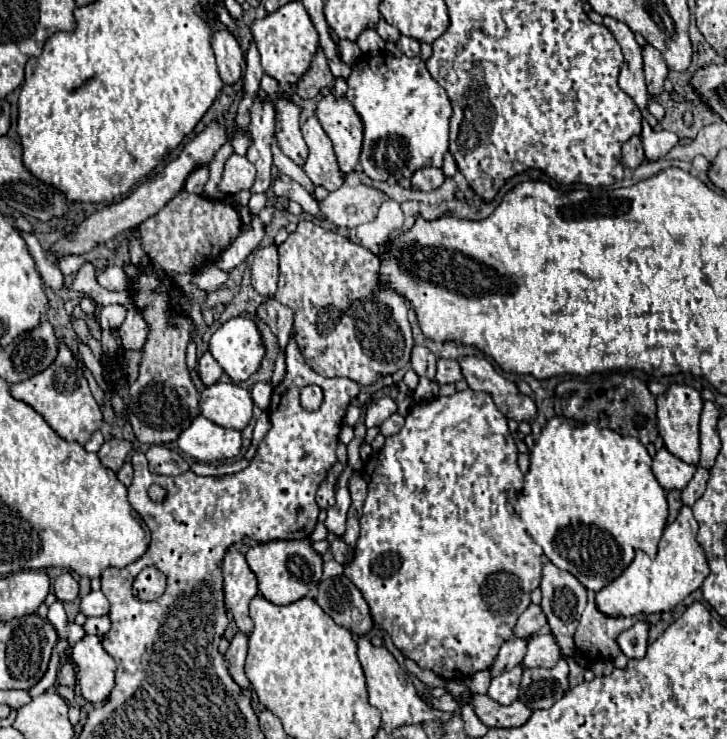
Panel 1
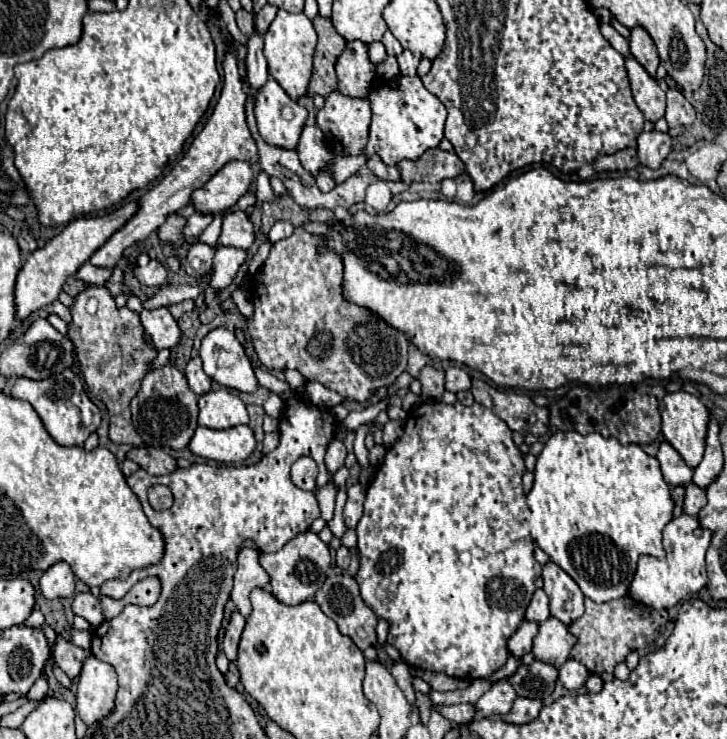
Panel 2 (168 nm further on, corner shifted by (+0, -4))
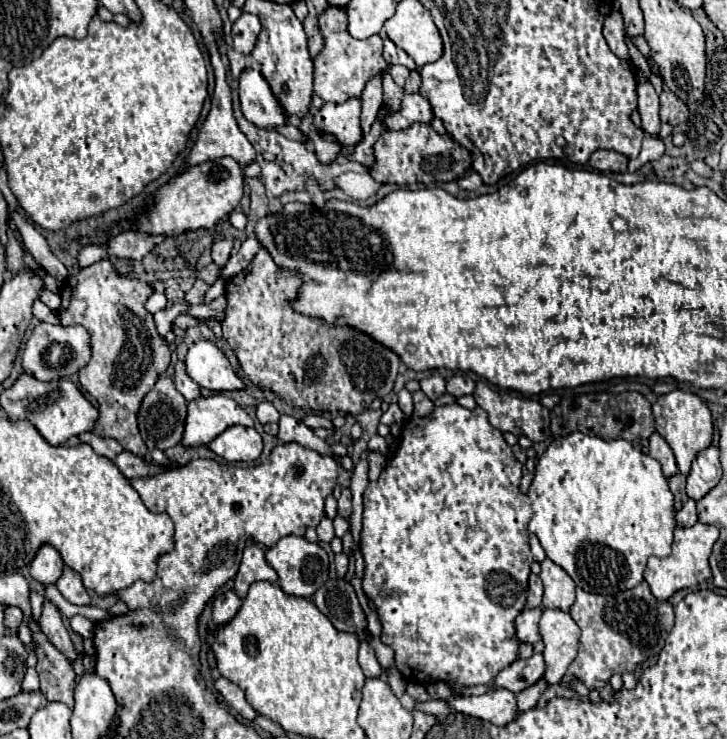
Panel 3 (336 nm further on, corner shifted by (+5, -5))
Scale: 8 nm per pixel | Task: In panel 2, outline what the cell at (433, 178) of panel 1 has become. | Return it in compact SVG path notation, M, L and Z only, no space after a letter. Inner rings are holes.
M434 148L422 156L422 160L402 160L398 164L404 182L424 182L424 184L438 184L444 178L456 178L464 172L464 164L458 160L454 152L444 152Z

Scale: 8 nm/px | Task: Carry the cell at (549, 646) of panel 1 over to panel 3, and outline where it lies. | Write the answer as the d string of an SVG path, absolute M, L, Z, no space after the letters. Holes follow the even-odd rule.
M545 609L539 621L539 631L545 643L545 679L551 685L557 685L577 655L577 637L581 631L573 617L561 609Z

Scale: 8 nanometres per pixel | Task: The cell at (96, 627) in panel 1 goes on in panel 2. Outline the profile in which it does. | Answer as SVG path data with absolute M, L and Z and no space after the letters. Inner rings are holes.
M101 596L100 600L102 600L102 612L104 612L104 620L112 620L114 616L118 616L120 612L122 612L122 608L124 608L124 604L122 604L122 600L112 600L112 598L108 598L108 596Z

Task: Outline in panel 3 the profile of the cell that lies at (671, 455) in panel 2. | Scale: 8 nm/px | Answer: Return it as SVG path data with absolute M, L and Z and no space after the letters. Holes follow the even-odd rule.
M653 433L649 437L649 455L661 463L665 477L671 477L671 475L679 473L677 463L675 463L675 455L673 455L671 447L667 445L667 441L659 433Z

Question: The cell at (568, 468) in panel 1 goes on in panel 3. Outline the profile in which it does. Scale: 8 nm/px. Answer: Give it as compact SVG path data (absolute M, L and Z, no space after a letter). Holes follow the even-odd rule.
M579 431L557 437L537 461L527 503L533 509L529 531L539 537L547 557L561 565L577 587L589 593L613 595L633 589L643 581L649 555L667 557L671 553L675 507L667 477L653 457L641 453L625 439L603 441Z

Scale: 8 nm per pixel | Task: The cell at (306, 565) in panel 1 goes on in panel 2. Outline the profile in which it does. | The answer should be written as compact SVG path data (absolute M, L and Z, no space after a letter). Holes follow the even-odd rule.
M302 532L296 538L292 538L284 548L272 554L260 554L260 566L270 576L270 592L274 598L282 604L294 606L302 604L306 600L312 600L316 590L326 580L326 570L330 568L330 550L328 546L314 534L314 532Z

